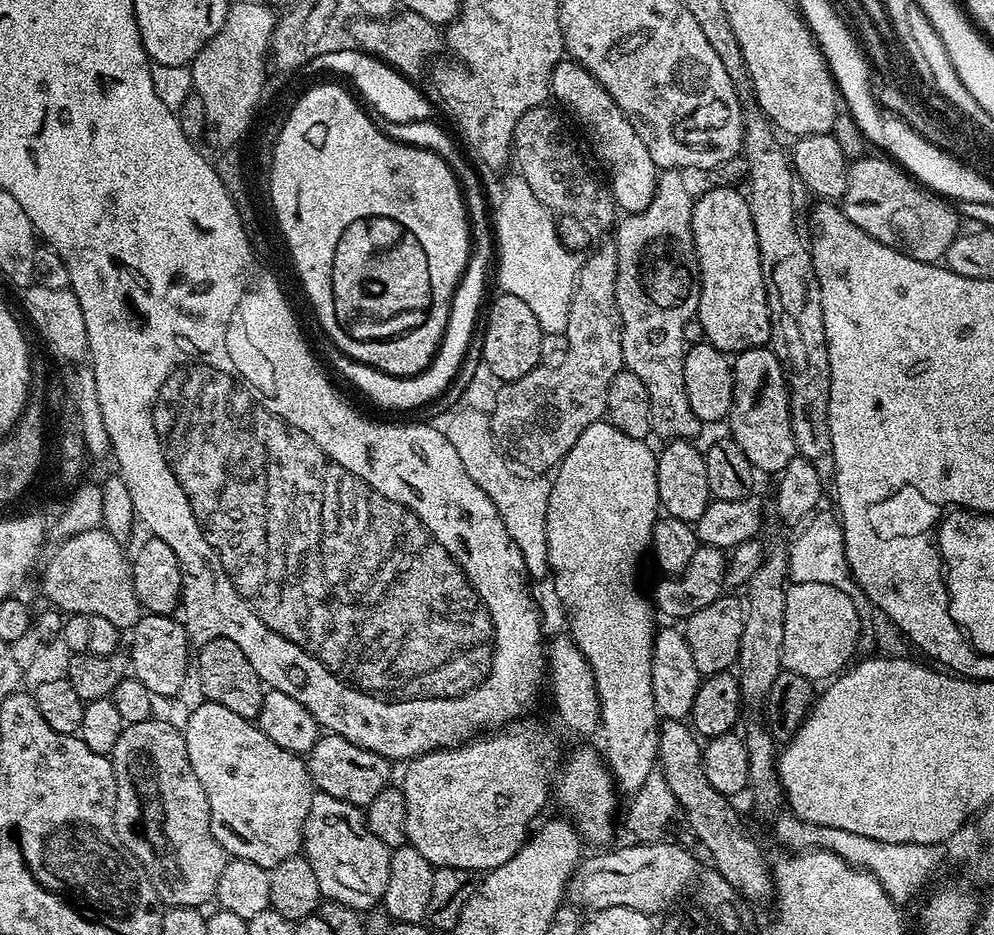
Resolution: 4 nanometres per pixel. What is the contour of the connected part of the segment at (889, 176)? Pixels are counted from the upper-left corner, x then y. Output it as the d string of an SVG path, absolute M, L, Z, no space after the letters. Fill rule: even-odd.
M864 154L851 161L842 197L846 218L870 234L870 238L905 252L910 258L939 261L944 251L961 235L959 211L945 197L909 176L899 164L876 156Z

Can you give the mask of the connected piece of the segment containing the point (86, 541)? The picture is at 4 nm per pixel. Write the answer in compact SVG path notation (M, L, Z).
M98 527L71 536L70 539L61 541L58 546L60 547L47 562L46 573L42 576L42 590L49 599L48 602L57 611L89 618L106 617L120 629L130 630L140 619L142 609L134 592L131 563L122 550L121 541L114 539L103 527Z

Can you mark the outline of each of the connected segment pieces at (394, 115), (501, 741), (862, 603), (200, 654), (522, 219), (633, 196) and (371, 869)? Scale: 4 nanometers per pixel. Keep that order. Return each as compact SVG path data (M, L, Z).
M324 50L317 55L314 64L315 67L325 68L328 72L341 72L342 75L349 76L356 83L355 91L361 97L364 95L368 99L367 107L377 117L390 122L418 122L433 119L432 104L412 85L415 83L403 72L396 71L379 58L373 58L360 50Z
M513 722L507 725L506 730L484 734L457 744L455 748L440 748L437 752L427 752L407 761L405 768L408 769L402 783L407 843L436 868L461 868L473 874L487 874L502 866L502 862L510 862L510 858L514 858L529 839L532 819L550 800L554 768L552 772L548 765L551 742L534 725L524 723Z
M817 511L797 531L796 537L792 540L792 545L786 548L788 554L788 580L794 584L802 582L826 582L846 594L856 603L857 608L864 610L869 607L870 601L864 595L859 584L852 578L852 573L848 570L848 559L844 549L844 529L841 521L835 515L828 512Z
M214 638L198 649L194 656L194 676L200 679L200 692L204 695L201 697L207 703L226 706L238 718L250 721L255 721L262 710L266 685L258 678L258 670L250 666L250 658L242 654L242 646L230 642L230 638Z
M513 175L513 180L504 186L500 196L500 205L494 208L494 240L498 245L498 264L500 260L500 284L505 293L514 298L522 298L530 310L534 310L534 318L538 318L538 326L546 334L552 332L567 333L568 307L572 301L572 288L576 285L578 260L560 240L557 221L538 198L534 198L534 190L526 186L519 175Z
M565 58L554 66L550 96L553 101L557 100L555 103L561 109L568 108L569 114L584 127L597 154L604 159L604 164L608 167L606 180L617 209L624 214L646 210L646 206L650 206L650 202L656 197L658 169L654 158L650 158L650 150L646 150L646 142L638 138L638 130L630 126L630 118L622 114L618 102L610 98L610 94L597 82L594 74L587 72L571 58Z
M316 792L310 802L310 814L306 814L302 855L314 869L314 878L318 878L318 890L324 900L333 900L357 910L377 907L383 901L386 878L390 878L392 853L386 845L378 842L378 838L374 838L374 834L370 834L365 809L342 802L342 798L330 798L330 794L325 792Z

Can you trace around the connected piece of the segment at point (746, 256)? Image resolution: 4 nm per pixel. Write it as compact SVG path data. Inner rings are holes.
M714 186L709 192L695 197L692 206L692 237L696 259L700 262L698 325L704 331L703 339L725 354L739 354L751 348L765 347L772 338L768 285L762 274L758 238L754 234L754 218L750 214L747 195L739 187Z

